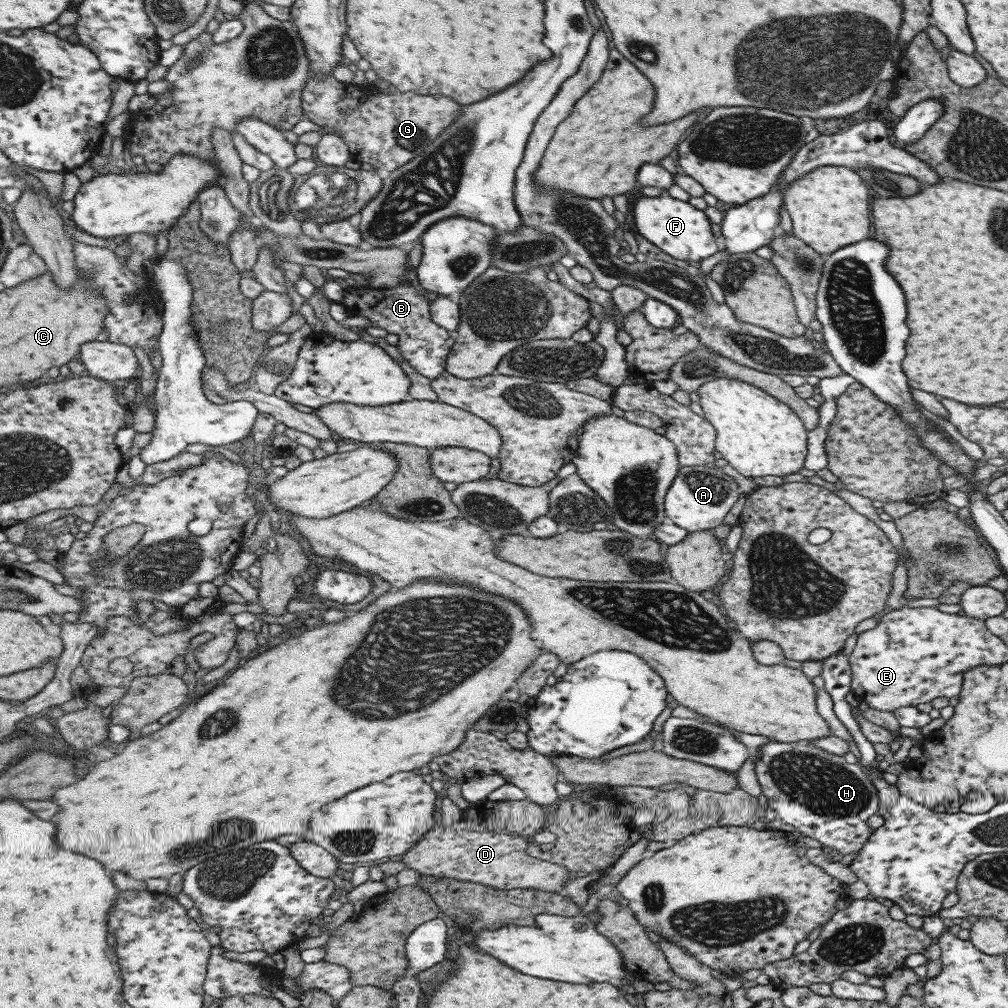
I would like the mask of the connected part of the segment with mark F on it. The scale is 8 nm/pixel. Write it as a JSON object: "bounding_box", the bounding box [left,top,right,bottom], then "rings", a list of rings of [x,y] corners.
{"bounding_box":[632,194,721,263],"rings":[[[667,194],[655,197],[638,195],[632,204],[633,224],[635,230],[647,241],[659,248],[671,258],[699,263],[701,260],[721,250],[721,245],[711,235],[709,220],[703,211],[695,209],[687,201],[681,201]]]}

